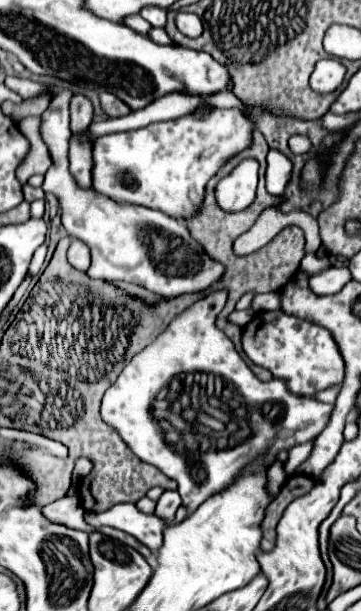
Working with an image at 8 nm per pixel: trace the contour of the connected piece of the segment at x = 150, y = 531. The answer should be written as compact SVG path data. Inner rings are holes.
M116 504L114 508L106 510L104 514L86 512L84 520L94 528L112 526L126 534L132 534L142 544L146 544L152 552L156 552L158 546L162 544L160 534L166 528L166 522L162 518L158 518L154 514L142 514L136 508L136 504Z

